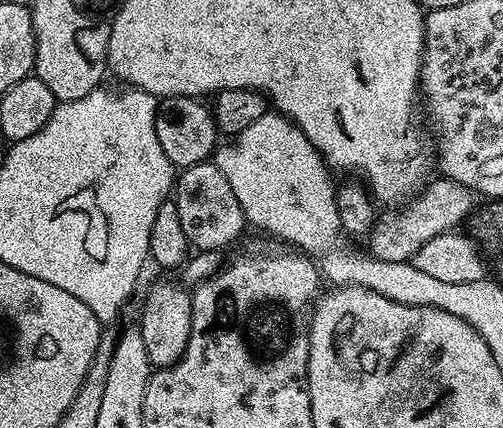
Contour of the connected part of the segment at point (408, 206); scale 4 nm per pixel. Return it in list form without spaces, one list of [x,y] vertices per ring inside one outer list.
[[[440,175],[438,179],[433,178],[424,186],[422,192],[414,197],[395,197],[390,200],[389,197],[379,197],[379,195],[369,194],[373,203],[374,218],[372,229],[367,234],[366,242],[368,241],[367,252],[369,256],[380,262],[404,262],[408,261],[422,245],[428,243],[430,239],[436,238],[440,234],[453,232],[463,220],[464,222],[471,216],[474,209],[472,205],[473,192],[464,185],[450,180],[447,177]]]

